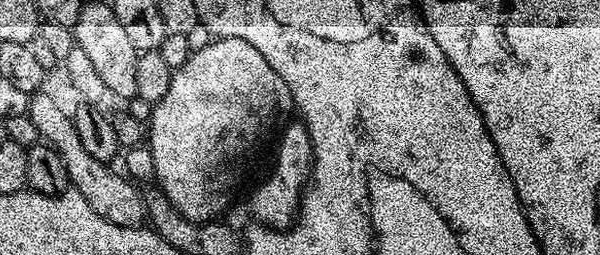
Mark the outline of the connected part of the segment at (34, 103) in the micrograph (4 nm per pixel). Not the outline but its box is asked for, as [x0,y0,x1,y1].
[29,91,144,229]

